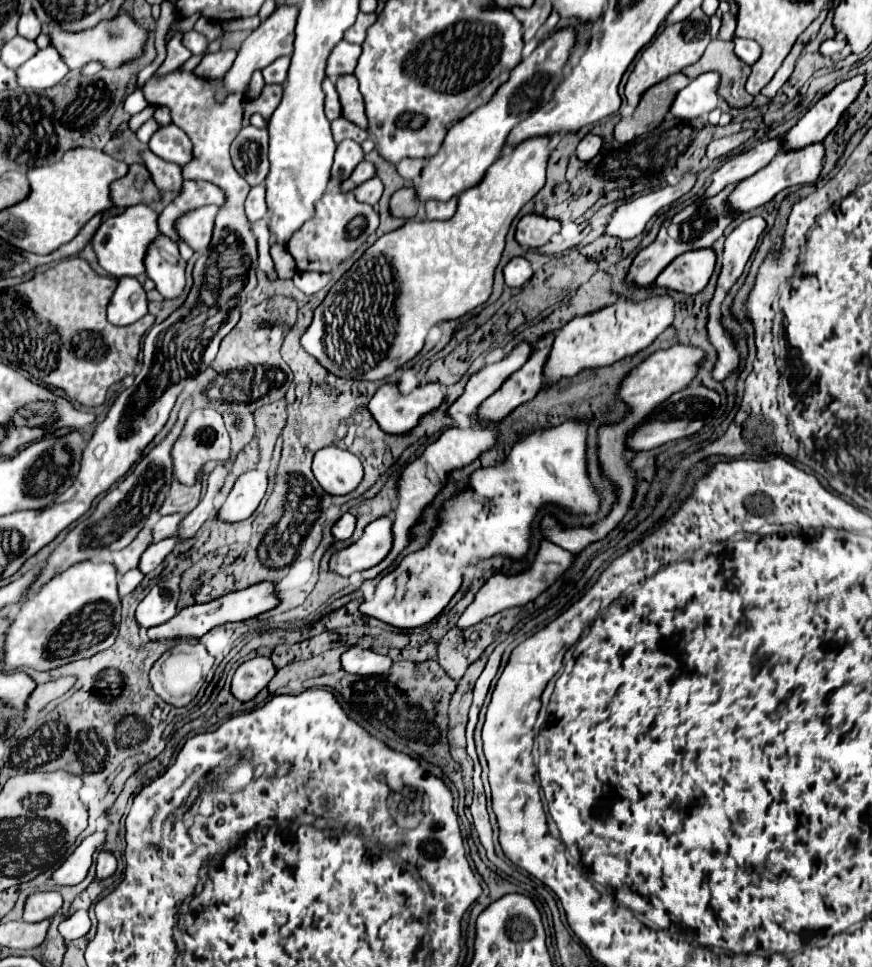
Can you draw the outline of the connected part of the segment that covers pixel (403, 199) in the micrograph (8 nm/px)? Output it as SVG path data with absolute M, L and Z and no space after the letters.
M402 188L402 190L398 190L398 192L390 198L388 210L390 210L390 214L392 214L394 218L404 218L404 220L414 218L414 216L416 216L416 210L418 210L414 188Z

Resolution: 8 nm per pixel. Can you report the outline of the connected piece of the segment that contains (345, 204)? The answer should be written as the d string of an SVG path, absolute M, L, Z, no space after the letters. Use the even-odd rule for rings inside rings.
M328 192L316 202L314 216L298 228L286 244L286 250L296 260L298 272L332 272L346 262L358 248L364 246L368 236L378 228L378 212L372 206L356 202L352 192Z

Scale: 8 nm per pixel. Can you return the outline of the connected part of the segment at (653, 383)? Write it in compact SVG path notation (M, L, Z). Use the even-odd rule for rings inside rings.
M676 344L668 350L656 350L654 354L650 354L644 362L640 362L634 370L630 370L618 386L616 396L620 402L626 404L626 408L628 408L626 416L630 416L634 422L638 422L648 414L648 410L656 408L660 402L664 402L674 392L680 392L682 388L686 388L692 382L692 378L696 376L696 366L702 358L704 358L704 352L700 348L680 346L680 344Z

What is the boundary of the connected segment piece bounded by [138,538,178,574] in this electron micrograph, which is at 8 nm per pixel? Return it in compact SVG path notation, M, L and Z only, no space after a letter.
M166 538L164 542L158 542L158 544L148 546L148 548L144 550L142 558L140 558L138 570L140 570L142 574L152 572L152 570L154 570L170 552L172 552L172 548L174 548L176 544L178 544L178 538Z

